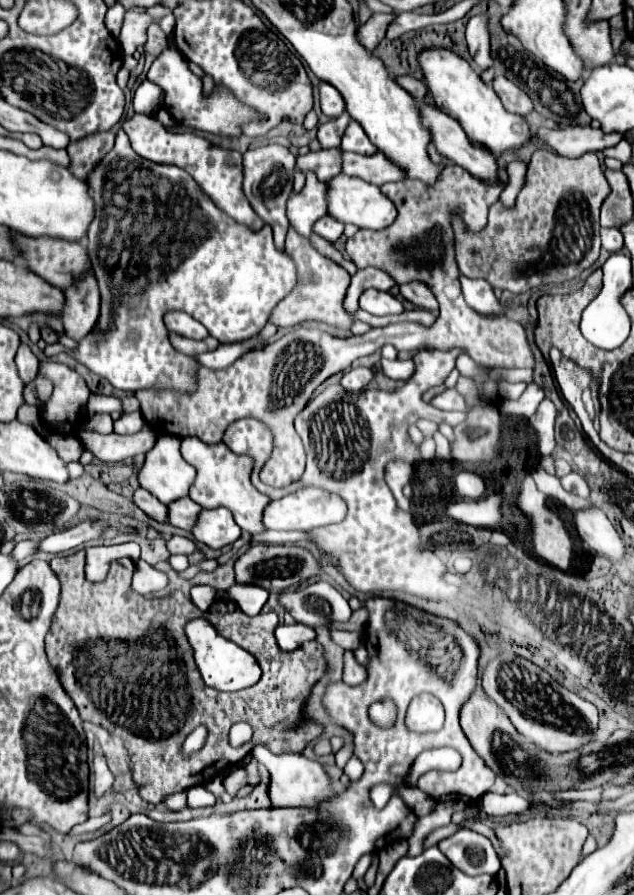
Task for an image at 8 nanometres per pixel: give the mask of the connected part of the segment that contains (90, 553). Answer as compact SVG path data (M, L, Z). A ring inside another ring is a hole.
M122 543L112 547L88 547L86 549L86 579L98 583L110 571L110 565L122 557L138 561L140 547L138 543Z

